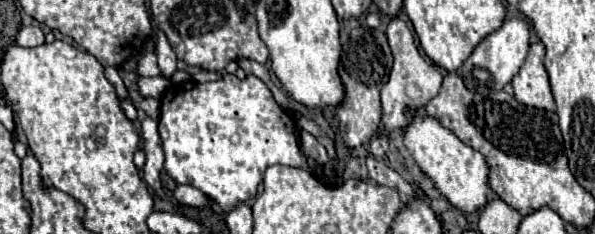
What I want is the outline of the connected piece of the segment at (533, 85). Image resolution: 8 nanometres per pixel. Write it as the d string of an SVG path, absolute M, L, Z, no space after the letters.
M534 42L530 46L530 54L520 68L520 72L512 80L514 96L518 102L532 106L532 108L542 108L542 110L554 110L554 98L550 92L550 82L548 82L548 72L544 68L544 44Z

